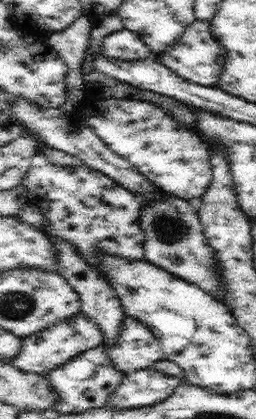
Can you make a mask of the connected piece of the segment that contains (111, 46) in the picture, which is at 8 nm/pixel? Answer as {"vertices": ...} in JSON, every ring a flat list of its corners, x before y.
{"vertices":[[130,29,114,33,106,38,102,54,122,61,145,60,154,54,148,42]]}

